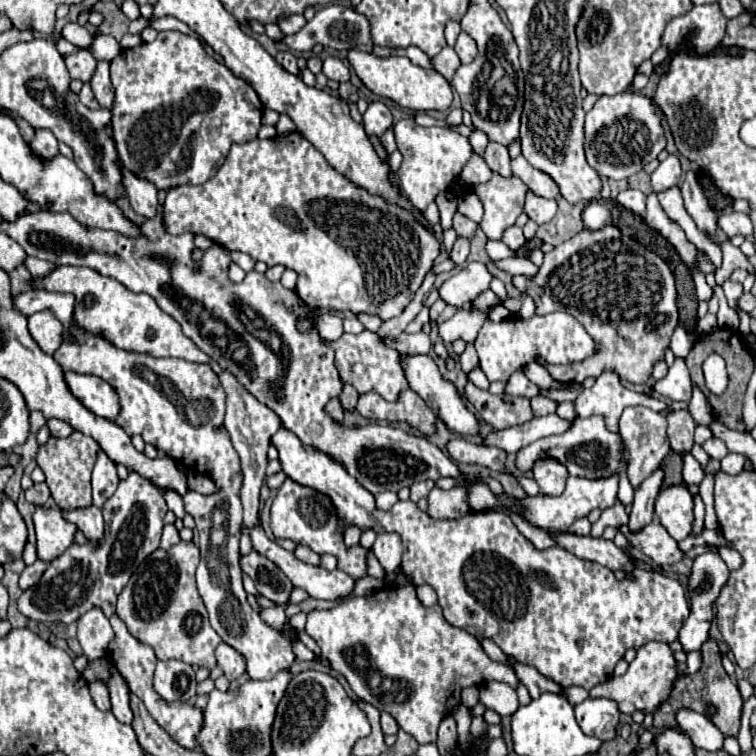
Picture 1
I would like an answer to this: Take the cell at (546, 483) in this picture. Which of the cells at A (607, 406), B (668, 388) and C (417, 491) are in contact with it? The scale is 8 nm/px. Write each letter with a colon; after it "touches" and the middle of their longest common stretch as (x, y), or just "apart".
A: apart
B: apart
C: apart

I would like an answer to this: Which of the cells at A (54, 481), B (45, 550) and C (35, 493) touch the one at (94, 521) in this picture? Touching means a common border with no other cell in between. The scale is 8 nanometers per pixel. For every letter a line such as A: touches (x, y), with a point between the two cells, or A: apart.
A: touches (78, 508)
B: touches (69, 521)
C: apart

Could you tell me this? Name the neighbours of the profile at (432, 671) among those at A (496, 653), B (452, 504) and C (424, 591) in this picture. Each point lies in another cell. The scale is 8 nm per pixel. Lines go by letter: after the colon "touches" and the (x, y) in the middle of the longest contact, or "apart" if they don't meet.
A: touches (489, 656)
B: apart
C: touches (420, 600)

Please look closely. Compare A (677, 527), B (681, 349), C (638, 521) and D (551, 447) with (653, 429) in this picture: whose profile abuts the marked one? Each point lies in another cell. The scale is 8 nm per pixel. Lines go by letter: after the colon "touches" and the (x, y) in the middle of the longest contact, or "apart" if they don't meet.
A: apart
B: apart
C: touches (647, 477)
D: touches (625, 461)

